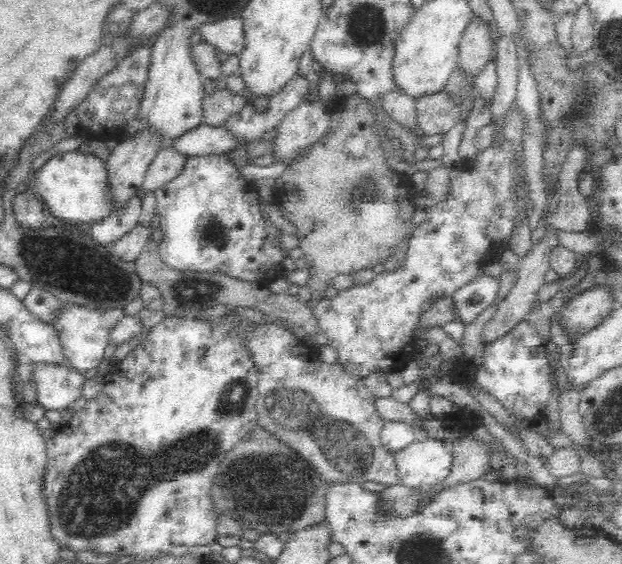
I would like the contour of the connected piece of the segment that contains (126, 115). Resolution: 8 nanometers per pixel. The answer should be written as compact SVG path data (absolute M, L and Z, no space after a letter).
M138 46L117 63L115 68L102 74L96 83L93 83L89 92L82 101L75 106L79 117L79 131L93 136L107 136L114 134L117 128L124 129L135 118L143 98L145 83L148 79L149 66L151 66L152 46Z

